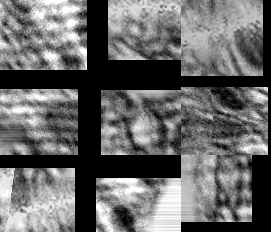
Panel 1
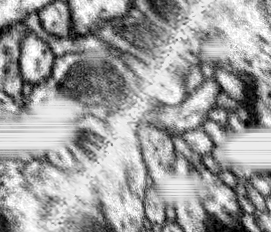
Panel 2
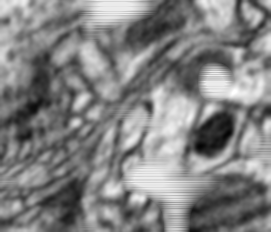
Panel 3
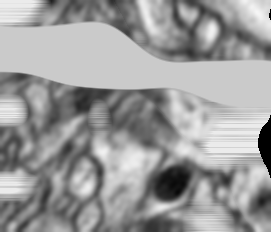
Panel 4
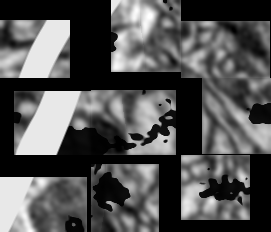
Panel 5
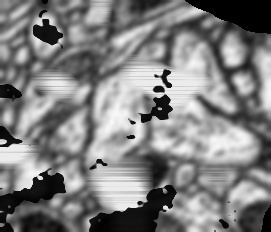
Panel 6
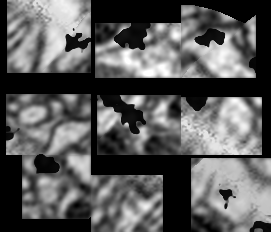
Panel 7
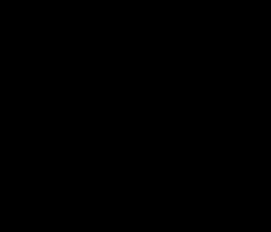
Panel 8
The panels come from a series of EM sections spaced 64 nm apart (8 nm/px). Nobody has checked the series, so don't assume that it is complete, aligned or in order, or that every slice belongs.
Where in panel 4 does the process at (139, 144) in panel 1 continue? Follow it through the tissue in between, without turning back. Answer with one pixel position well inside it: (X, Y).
(207, 32)

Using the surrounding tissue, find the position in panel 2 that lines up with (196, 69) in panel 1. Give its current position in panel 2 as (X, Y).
(31, 165)

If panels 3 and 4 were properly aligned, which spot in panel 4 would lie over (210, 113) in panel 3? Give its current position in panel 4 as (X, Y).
(171, 165)

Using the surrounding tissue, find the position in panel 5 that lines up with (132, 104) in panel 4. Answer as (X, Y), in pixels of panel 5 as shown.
(157, 60)

